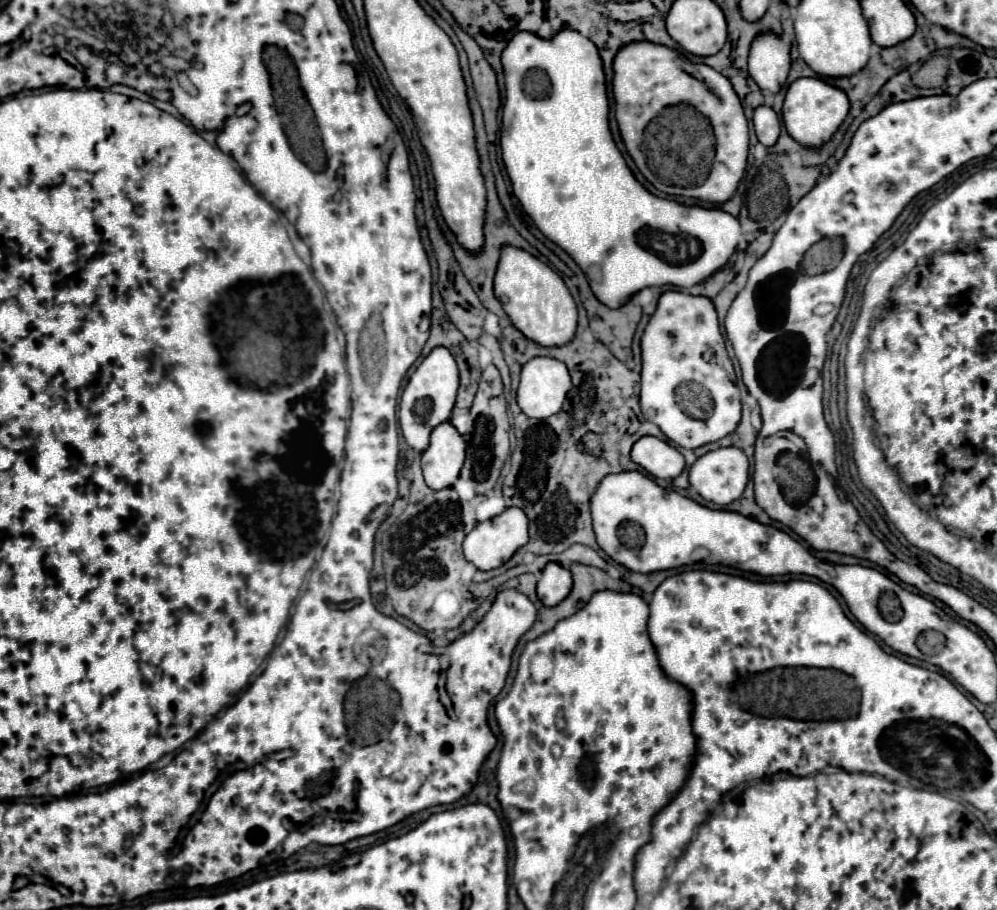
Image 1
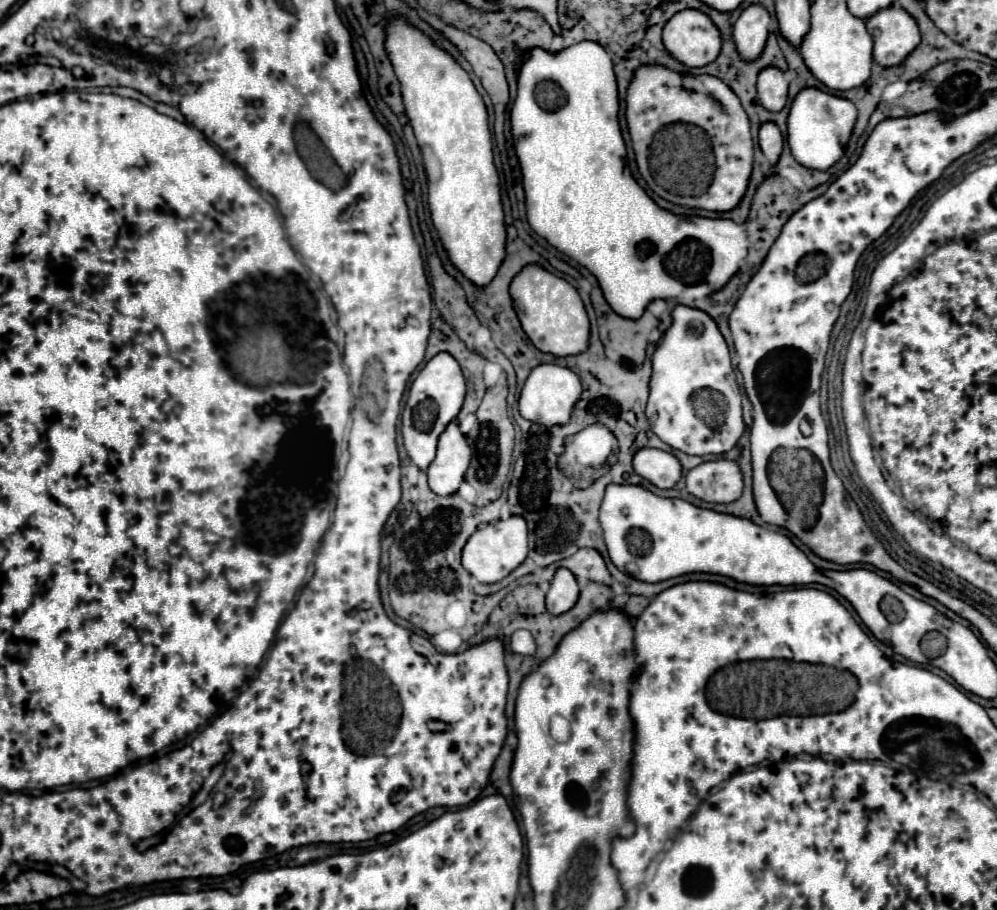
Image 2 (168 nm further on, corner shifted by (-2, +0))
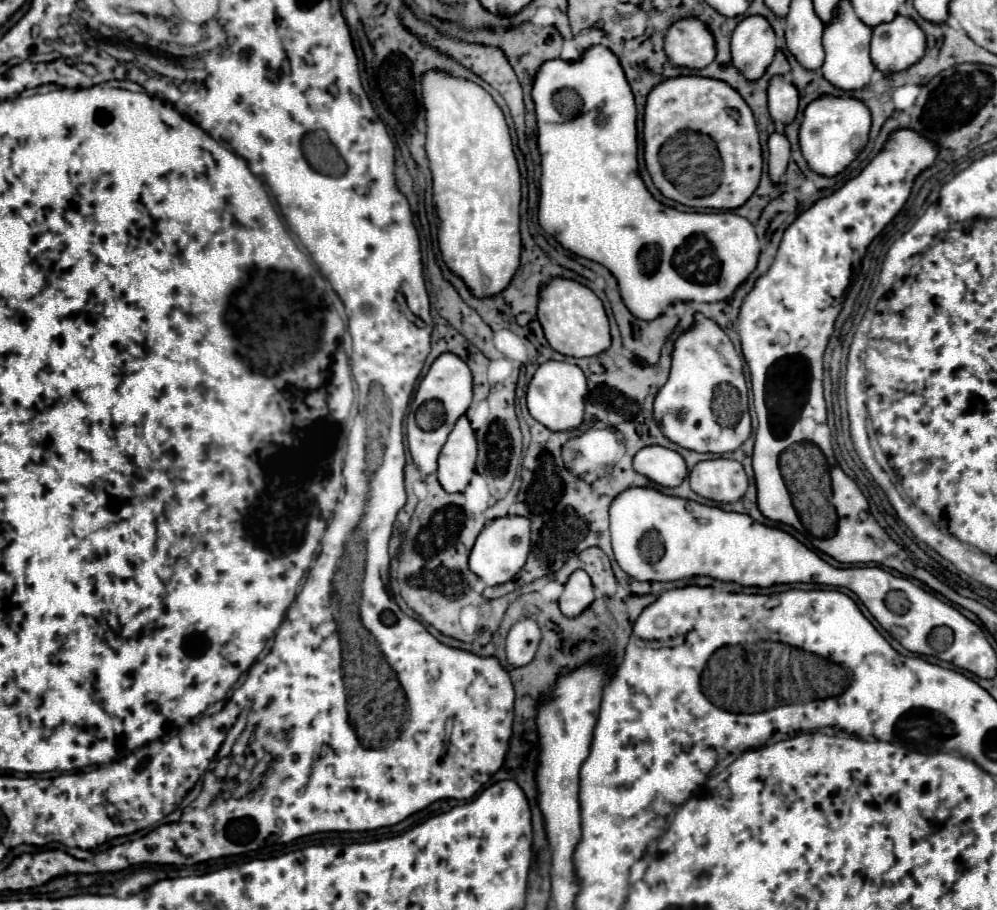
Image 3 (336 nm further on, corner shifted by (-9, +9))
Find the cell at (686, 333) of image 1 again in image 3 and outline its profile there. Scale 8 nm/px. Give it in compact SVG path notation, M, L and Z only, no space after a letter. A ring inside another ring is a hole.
M702 313L694 319L694 327L684 331L674 345L670 377L654 399L654 421L678 447L696 453L736 451L752 433L742 359L714 321Z

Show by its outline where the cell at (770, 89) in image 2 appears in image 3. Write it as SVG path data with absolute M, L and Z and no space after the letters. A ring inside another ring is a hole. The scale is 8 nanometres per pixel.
M774 77L768 87L768 107L774 123L788 125L798 113L798 91L784 77Z

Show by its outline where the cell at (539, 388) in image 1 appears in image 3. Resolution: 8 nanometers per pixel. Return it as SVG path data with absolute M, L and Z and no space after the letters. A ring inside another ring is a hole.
M546 361L542 363L528 387L526 399L528 399L528 411L530 415L548 427L550 431L568 431L576 429L582 423L584 417L584 397L588 393L586 377L578 365L566 363L566 361Z

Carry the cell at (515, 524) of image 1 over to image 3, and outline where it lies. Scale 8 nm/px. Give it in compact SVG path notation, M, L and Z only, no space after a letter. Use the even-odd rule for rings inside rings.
M500 517L486 523L470 553L470 571L488 587L512 581L526 563L530 553L530 521L526 517Z

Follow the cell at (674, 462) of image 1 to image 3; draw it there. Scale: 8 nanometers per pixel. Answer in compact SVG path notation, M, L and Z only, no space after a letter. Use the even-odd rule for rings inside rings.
M658 445L638 451L634 455L634 469L660 487L678 487L688 475L682 455Z

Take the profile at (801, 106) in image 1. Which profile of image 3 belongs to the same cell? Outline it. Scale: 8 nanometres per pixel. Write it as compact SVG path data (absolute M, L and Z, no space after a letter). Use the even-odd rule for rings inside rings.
M818 97L812 101L800 125L800 149L812 171L824 177L842 173L866 147L870 135L870 111L854 97Z

